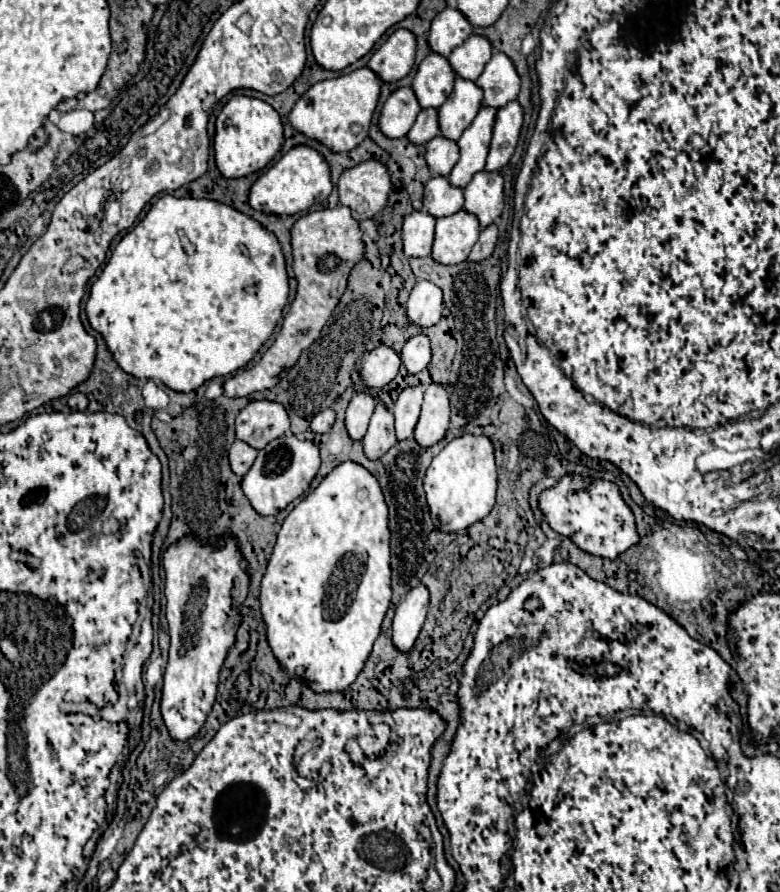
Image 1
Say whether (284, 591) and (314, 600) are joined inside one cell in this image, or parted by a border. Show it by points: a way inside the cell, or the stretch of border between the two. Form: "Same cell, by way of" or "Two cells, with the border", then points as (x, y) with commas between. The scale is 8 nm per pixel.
Same cell, by way of (283, 594)

